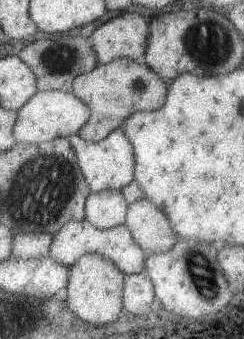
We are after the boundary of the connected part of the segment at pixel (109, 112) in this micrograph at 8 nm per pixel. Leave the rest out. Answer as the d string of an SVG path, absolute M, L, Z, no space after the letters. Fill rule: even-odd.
M118 58L109 64L100 64L91 72L80 74L74 82L74 94L91 108L89 122L79 131L87 142L105 140L125 120L136 112L161 110L168 99L169 82L143 61Z

